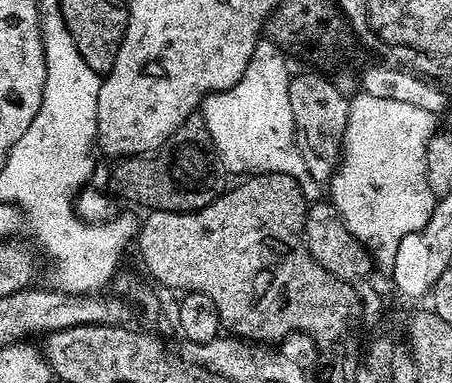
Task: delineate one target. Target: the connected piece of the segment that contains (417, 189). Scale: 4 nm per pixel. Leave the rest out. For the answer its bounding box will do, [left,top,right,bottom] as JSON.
[329,93,436,268]

